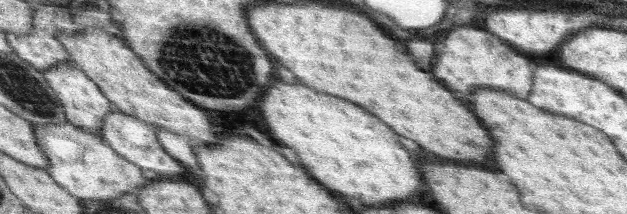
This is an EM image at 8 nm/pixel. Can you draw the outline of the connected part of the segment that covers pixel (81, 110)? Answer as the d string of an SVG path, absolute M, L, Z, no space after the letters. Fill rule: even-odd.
M69 62L50 67L50 69L42 71L42 74L44 74L46 82L58 96L64 108L67 121L76 127L80 127L82 131L93 132L94 135L100 136L104 118L116 109L111 101L100 91L96 83L88 78L86 72Z

